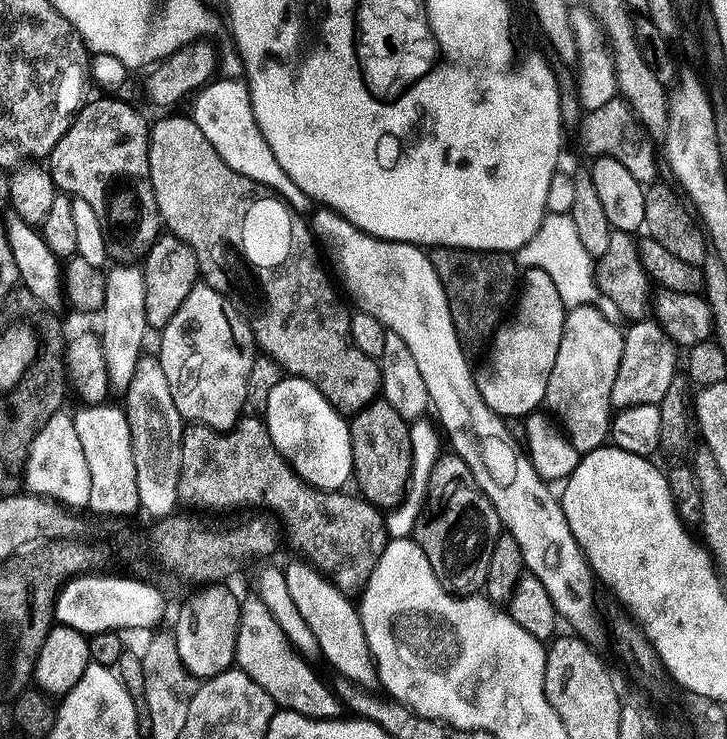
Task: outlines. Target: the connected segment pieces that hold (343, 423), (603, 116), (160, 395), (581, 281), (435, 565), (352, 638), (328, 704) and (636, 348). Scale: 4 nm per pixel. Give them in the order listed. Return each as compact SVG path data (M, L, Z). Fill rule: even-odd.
M284 378L270 394L266 423L274 446L301 480L320 492L343 492L354 480L354 450L349 421L305 380Z
M617 96L602 108L586 112L583 117L576 138L581 150L588 155L588 158L599 159L601 156L614 158L616 162L625 166L640 184L645 186L650 186L659 179L653 137L651 133L644 130L623 97Z
M141 359L136 367L134 382L129 386L126 402L134 442L134 462L138 468L140 507L145 513L148 511L152 516L160 516L156 518L171 517L176 504L181 503L182 442L186 421L178 414L178 406L174 406L174 394L170 394L170 382L166 382L159 359Z
M547 215L544 217L544 224L538 230L538 234L520 249L518 260L525 269L541 268L554 278L558 290L562 294L565 305L577 306L588 305L598 309L606 319L613 322L621 319L618 306L606 298L606 294L600 289L594 275L594 259L582 246L582 241L578 238L578 231L571 215L557 216ZM524 263L524 264L523 264Z
M455 454L441 455L428 483L428 499L416 521L414 539L426 554L440 584L457 598L483 593L488 586L490 558L502 535L498 510L474 482L470 466Z
M307 562L292 564L286 568L286 579L290 598L310 626L318 645L319 655L324 655L332 663L337 677L358 684L362 688L375 689L378 684L376 662L368 649L364 627L360 624L360 614L355 603L352 604L345 593L339 592L336 585Z
M253 598L244 600L240 613L240 633L238 634L238 650L236 664L239 671L245 672L266 694L276 699L283 711L297 712L311 720L338 720L345 715L346 709L339 696L331 687L320 681L320 676L307 664L288 636L272 617L272 611L265 606L263 600Z
M651 319L635 321L625 333L624 350L617 381L614 382L612 407L630 410L634 406L659 406L670 394L670 386L678 378L678 348L661 325Z

